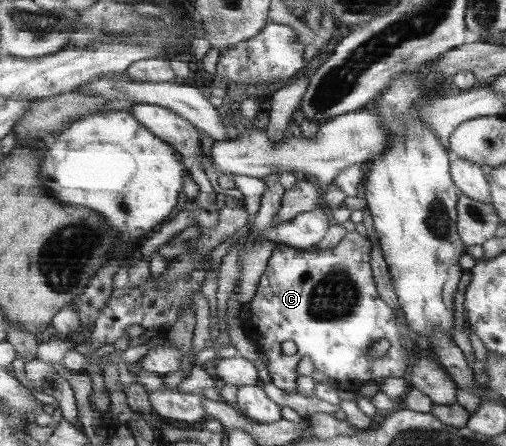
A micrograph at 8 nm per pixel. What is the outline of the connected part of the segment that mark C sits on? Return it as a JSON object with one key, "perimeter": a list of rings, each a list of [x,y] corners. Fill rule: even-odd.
{"perimeter":[[[356,231],[349,232],[338,246],[331,249],[304,250],[282,243],[276,245],[268,269],[259,282],[257,295],[249,302],[253,315],[241,322],[244,336],[254,341],[258,350],[269,360],[268,372],[273,387],[286,393],[296,393],[300,376],[298,364],[304,356],[312,360],[318,372],[336,380],[338,388],[348,390],[350,383],[352,386],[362,386],[370,381],[400,378],[405,374],[407,348],[403,345],[394,310],[378,292],[373,272],[373,252],[370,238],[362,237]],[[381,338],[390,341],[390,350],[382,358],[369,358],[368,349]],[[286,340],[292,340],[297,346],[293,355],[282,352],[282,344]]]}

